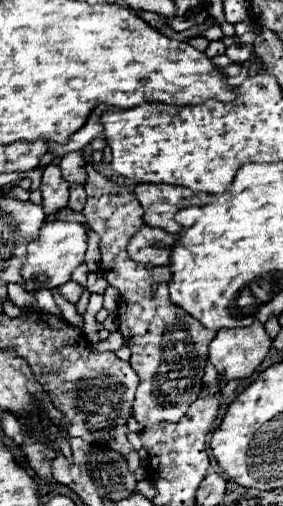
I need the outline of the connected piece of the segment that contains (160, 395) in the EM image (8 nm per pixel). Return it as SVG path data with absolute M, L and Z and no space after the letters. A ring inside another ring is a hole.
M86 163L86 169L88 181L84 183L84 189L88 199L82 215L86 217L92 231L100 235L100 273L120 291L120 331L132 351L130 365L140 377L134 399L134 419L140 425L152 425L160 421L176 423L202 389L208 345L216 337L216 331L206 329L200 325L200 321L184 313L184 309L172 305L168 297L168 281L172 273L168 267L154 267L148 271L144 265L128 257L128 241L138 231L134 223L144 223L142 207L134 193L96 173L92 163ZM154 283L158 287L152 293Z

